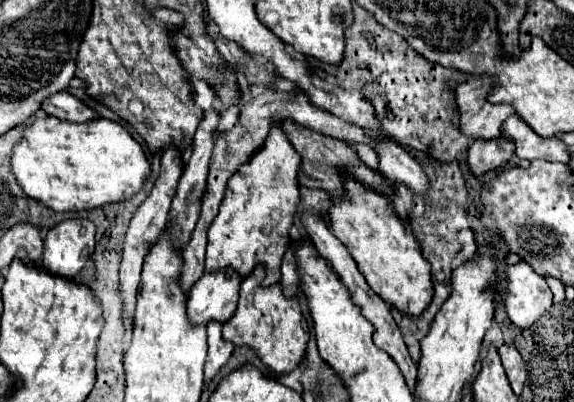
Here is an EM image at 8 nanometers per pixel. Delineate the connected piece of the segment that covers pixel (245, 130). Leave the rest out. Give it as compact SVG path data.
M264 89L258 97L254 97L252 101L248 103L240 103L240 113L238 113L238 119L234 123L234 127L230 131L220 131L216 135L216 147L214 147L214 153L212 153L212 159L210 159L210 173L208 173L208 189L206 189L206 195L202 199L202 211L200 211L200 219L192 231L192 239L190 243L186 245L184 249L184 259L186 259L186 267L182 269L182 287L186 291L190 291L190 287L194 285L194 281L204 273L204 253L206 253L206 233L208 233L208 227L210 223L214 221L216 213L218 213L218 207L220 207L220 201L224 197L224 191L226 191L226 183L228 179L236 173L236 169L246 163L264 143L266 135L268 135L268 129L272 125L272 121L278 121L278 119L288 119L288 115L302 127L306 129L312 129L312 131L318 131L322 135L328 135L332 139L340 139L340 141L346 141L346 143L364 143L368 147L374 147L374 139L362 129L362 127L356 127L316 105L312 105L306 95L302 91L274 91L274 89Z

